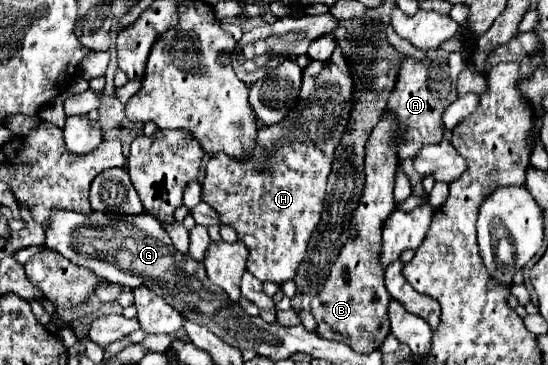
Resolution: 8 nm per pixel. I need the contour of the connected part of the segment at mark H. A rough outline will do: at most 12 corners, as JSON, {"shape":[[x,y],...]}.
{"shape":[[340,48],[252,156],[210,156],[202,200],[260,282],[294,278],[354,80]]}

